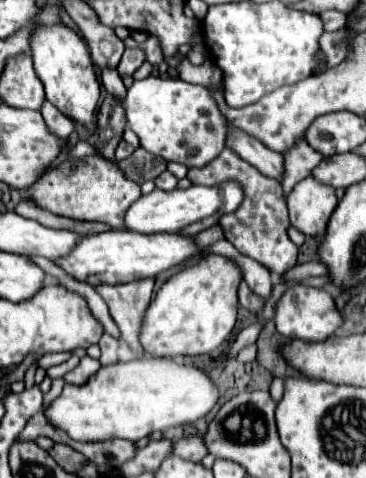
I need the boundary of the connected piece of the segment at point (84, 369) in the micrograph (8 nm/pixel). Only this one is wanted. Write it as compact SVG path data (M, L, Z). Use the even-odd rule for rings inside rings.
M82 357L80 363L68 371L64 375L64 383L70 383L70 385L84 385L96 371L100 369L100 361L98 359L92 359L92 357Z

